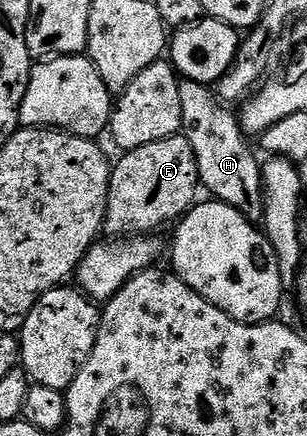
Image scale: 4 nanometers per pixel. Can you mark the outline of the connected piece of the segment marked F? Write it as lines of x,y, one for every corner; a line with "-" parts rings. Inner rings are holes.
183,136
155,140
143,148
124,151
109,176
109,203
105,209
106,235
118,238
153,236
160,226
176,223
198,201
201,177
195,152

